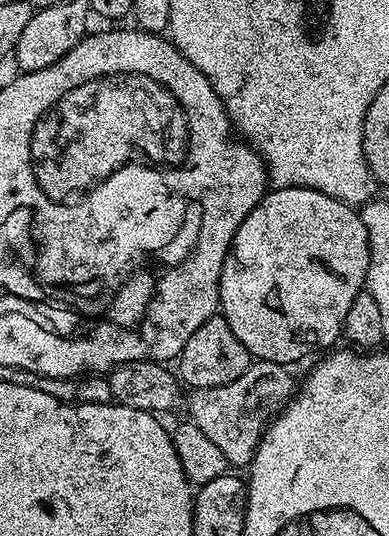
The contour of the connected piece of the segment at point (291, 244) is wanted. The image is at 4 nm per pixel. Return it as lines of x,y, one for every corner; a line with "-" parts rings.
277,187
250,209
234,233
232,248
222,265
218,311
253,360
293,365
319,347
331,348
331,343
341,338
346,313
350,313
350,305
365,290
369,265
366,225
362,225
355,206
314,189

